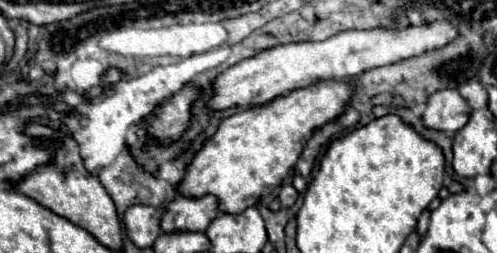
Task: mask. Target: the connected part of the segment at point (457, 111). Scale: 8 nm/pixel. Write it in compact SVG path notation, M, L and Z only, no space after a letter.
M442 89L430 95L428 107L422 119L426 127L446 131L446 133L456 133L468 123L470 113L472 113L472 107L458 93L458 89Z

